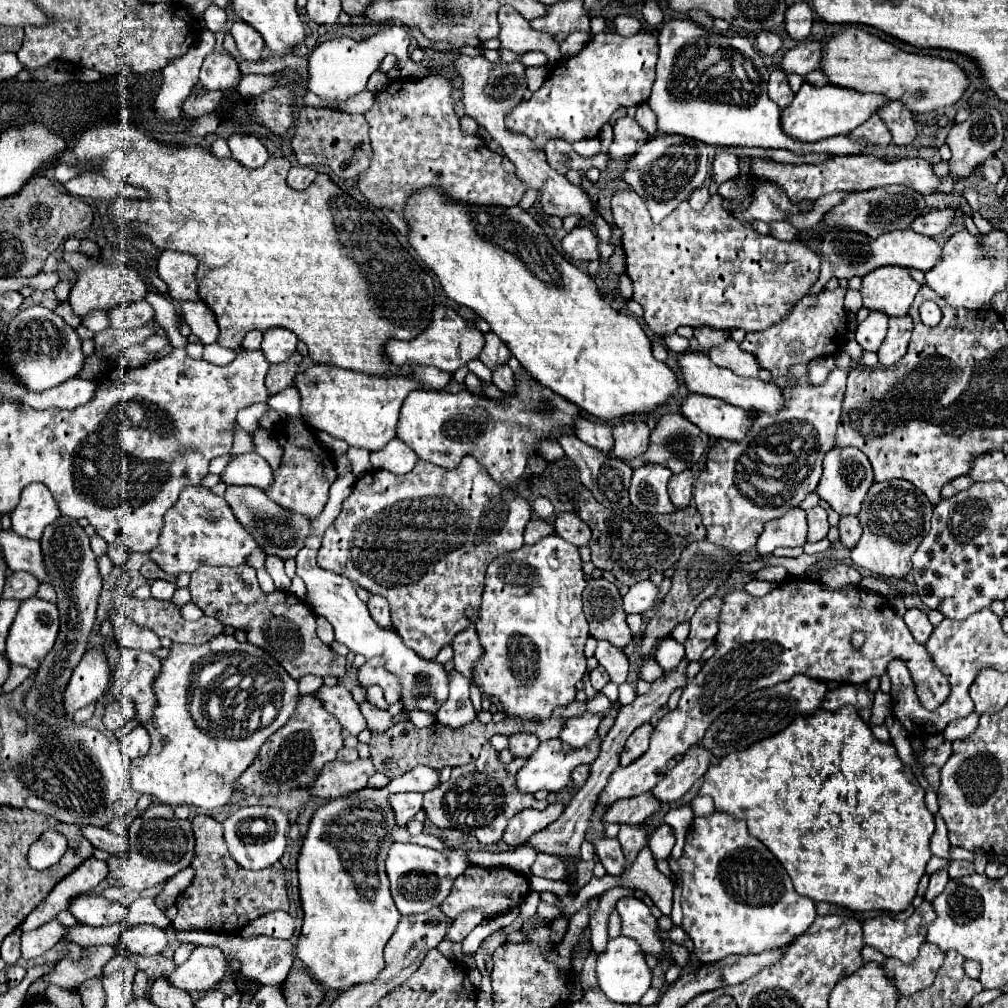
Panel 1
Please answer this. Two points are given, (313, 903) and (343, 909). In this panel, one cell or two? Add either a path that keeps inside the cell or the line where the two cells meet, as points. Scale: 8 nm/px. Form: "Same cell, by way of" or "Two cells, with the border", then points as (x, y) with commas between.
Same cell, by way of (329, 903)

